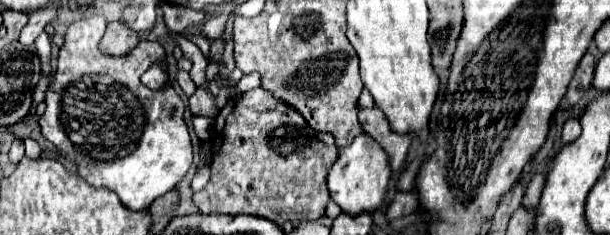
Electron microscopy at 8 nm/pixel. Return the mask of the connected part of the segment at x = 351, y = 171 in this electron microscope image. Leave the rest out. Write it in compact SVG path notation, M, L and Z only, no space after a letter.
M361 133L353 143L339 151L339 159L327 173L327 185L331 199L343 209L347 215L359 215L359 213L373 213L383 205L387 187L391 179L391 167L389 157L385 149L369 135Z

